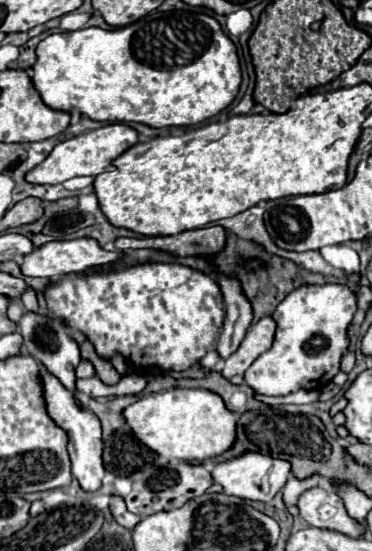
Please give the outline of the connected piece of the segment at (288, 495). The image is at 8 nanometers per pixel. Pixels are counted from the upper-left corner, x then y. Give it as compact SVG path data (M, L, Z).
M291 476L291 478L287 480L287 484L285 484L285 488L281 490L285 506L295 506L295 504L297 504L297 498L299 498L305 490L309 490L309 488L311 488L311 482L309 482L309 480L297 480L295 476Z

